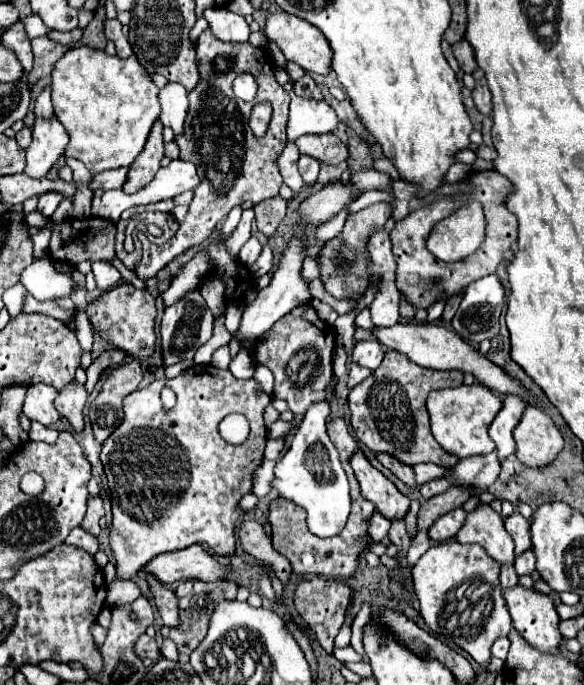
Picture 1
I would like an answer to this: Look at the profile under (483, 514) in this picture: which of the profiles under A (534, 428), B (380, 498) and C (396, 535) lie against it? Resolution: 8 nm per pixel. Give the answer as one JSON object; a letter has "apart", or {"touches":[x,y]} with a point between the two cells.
{"A":"apart","B":"apart","C":"apart"}

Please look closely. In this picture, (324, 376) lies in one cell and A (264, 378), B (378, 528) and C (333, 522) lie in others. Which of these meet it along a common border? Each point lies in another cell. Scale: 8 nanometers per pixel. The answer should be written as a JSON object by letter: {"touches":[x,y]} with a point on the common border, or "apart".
{"A":{"touches":[270,372]},"B":"apart","C":{"touches":[310,405]}}

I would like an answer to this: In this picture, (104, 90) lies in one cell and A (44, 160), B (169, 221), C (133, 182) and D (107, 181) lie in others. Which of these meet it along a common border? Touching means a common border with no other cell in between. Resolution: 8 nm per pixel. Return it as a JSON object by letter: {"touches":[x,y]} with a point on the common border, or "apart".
{"A":{"touches":[66,133]},"B":"apart","C":{"touches":[144,143]},"D":{"touches":[110,169]}}

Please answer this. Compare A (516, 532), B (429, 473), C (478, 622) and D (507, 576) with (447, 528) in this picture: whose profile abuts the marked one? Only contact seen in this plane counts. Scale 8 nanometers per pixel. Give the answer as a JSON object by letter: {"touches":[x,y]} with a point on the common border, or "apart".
{"A":"apart","B":"apart","C":{"touches":[443,542]},"D":"apart"}

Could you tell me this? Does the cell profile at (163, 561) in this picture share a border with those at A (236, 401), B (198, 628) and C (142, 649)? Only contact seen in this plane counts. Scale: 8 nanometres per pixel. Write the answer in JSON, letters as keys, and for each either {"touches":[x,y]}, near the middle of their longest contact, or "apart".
{"A":{"touches":[182,548]},"B":{"touches":[203,580]},"C":"apart"}

